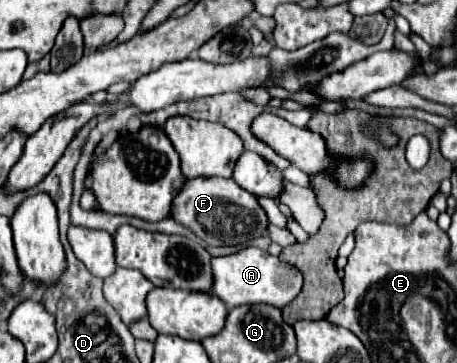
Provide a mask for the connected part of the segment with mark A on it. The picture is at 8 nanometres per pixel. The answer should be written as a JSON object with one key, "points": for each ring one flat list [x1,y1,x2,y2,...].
{"points":[[248,246,230,256,212,258,212,270,214,270,214,294,228,308,242,304,272,304,284,308,298,296,302,288,302,274,294,266,282,262,276,256,270,256,266,250,260,250,256,246]]}

